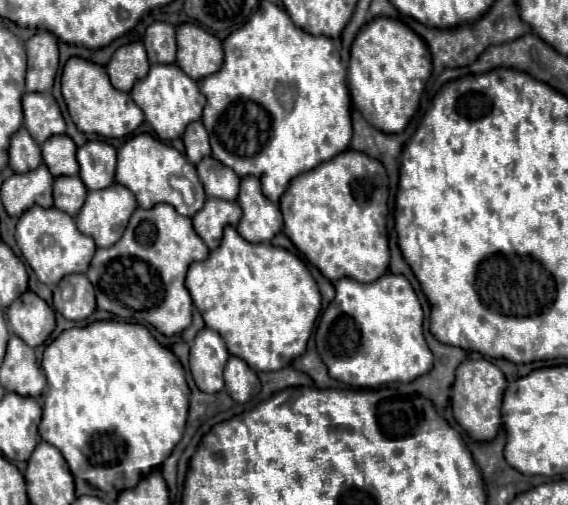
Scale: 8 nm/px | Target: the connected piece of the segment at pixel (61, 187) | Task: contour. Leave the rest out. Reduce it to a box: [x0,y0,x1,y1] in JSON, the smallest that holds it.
[53,176,87,216]

